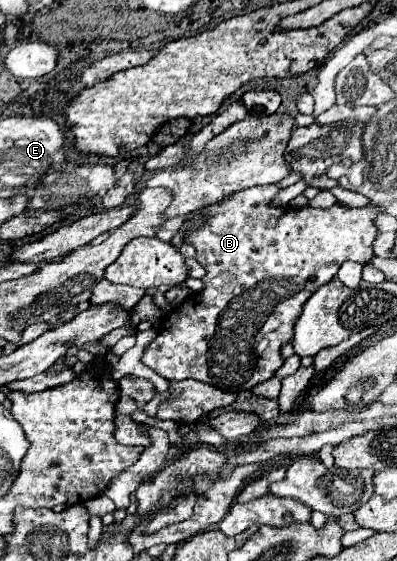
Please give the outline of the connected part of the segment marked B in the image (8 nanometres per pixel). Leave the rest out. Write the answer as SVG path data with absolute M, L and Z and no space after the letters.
M271 184L271 186L257 186L257 188L251 188L251 190L245 190L245 192L239 192L239 194L233 194L229 198L225 198L225 202L219 202L215 206L207 206L203 208L199 214L209 214L209 220L187 234L187 242L191 242L197 250L195 258L203 264L203 268L207 270L207 274L201 278L205 288L203 292L199 294L191 294L191 298L187 298L187 302L183 302L181 306L173 308L169 314L165 314L163 322L161 322L161 334L157 334L157 338L145 348L143 352L143 358L141 362L145 366L149 366L151 370L155 370L159 376L167 378L167 380L179 380L179 376L191 376L195 380L201 380L201 382L207 382L207 384L213 384L221 390L229 390L229 392L241 392L241 390L251 390L253 386L269 380L275 376L277 368L283 364L283 356L281 356L281 346L287 344L291 338L293 338L293 326L295 326L295 320L299 318L301 314L301 308L303 304L307 302L307 298L321 286L321 284L327 284L331 282L335 276L337 276L337 270L343 262L347 260L353 260L353 262L369 262L373 258L373 240L377 238L379 234L379 228L375 226L375 220L377 220L377 214L381 212L381 208L377 204L367 204L363 208L349 208L349 206L343 206L343 204L333 204L331 208L311 208L311 206L305 206L305 208L299 208L299 210L293 210L293 208L273 208L269 206L269 200L273 198L273 194L277 192L277 186Z

